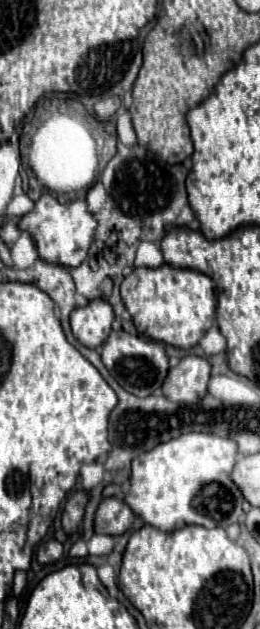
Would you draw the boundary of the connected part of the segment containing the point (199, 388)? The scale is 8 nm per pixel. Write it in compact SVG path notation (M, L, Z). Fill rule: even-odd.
M182 357L176 367L170 367L162 391L170 401L176 403L198 403L206 395L210 379L210 363L202 357Z

